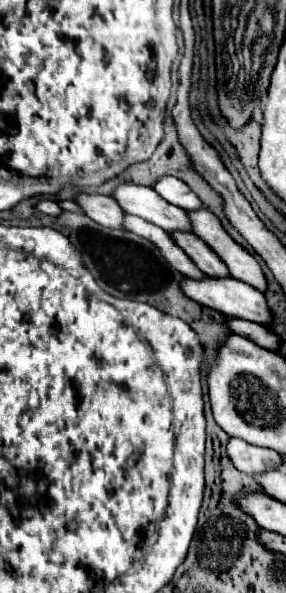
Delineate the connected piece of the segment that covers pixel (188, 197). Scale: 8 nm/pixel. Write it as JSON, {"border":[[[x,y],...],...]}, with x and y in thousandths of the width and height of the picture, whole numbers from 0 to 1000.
{"border":[[[559,297],[531,314],[524,314],[559,334],[573,334],[580,341],[643,351],[643,354],[685,354],[706,347],[699,334],[685,334],[685,327],[636,310],[622,300],[608,297]]]}

